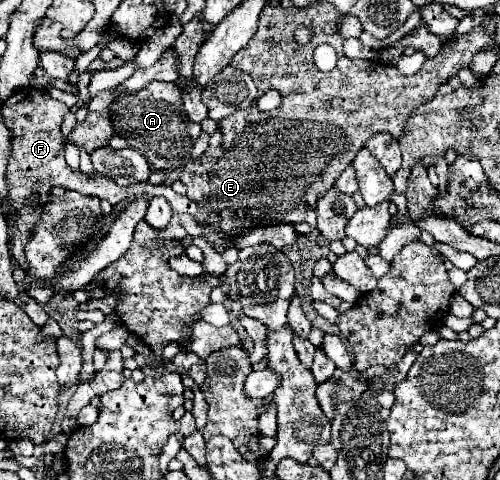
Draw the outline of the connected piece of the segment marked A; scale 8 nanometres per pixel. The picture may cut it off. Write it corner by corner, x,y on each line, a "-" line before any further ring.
153,80
145,84
137,94
115,90
115,100
111,102
111,124
115,132
129,142
149,164
157,170
181,172
191,160
193,144
201,134
201,126
187,122
187,114
181,100
181,88
175,82

